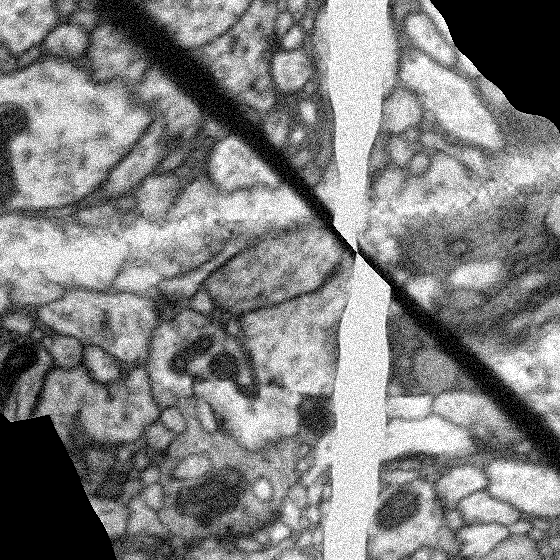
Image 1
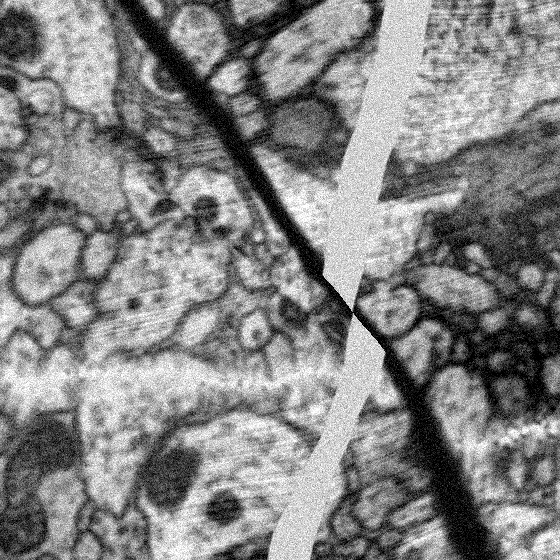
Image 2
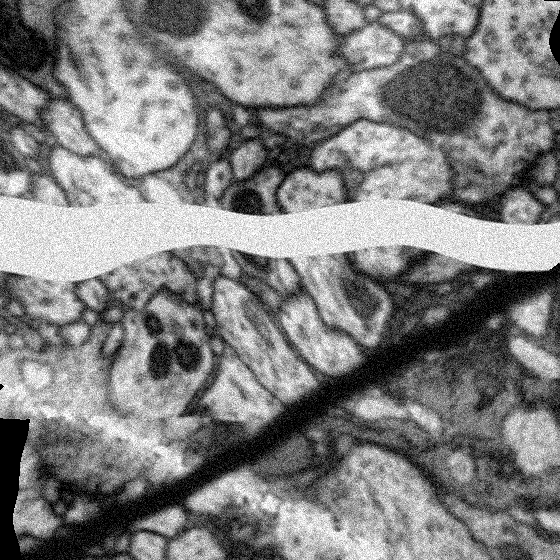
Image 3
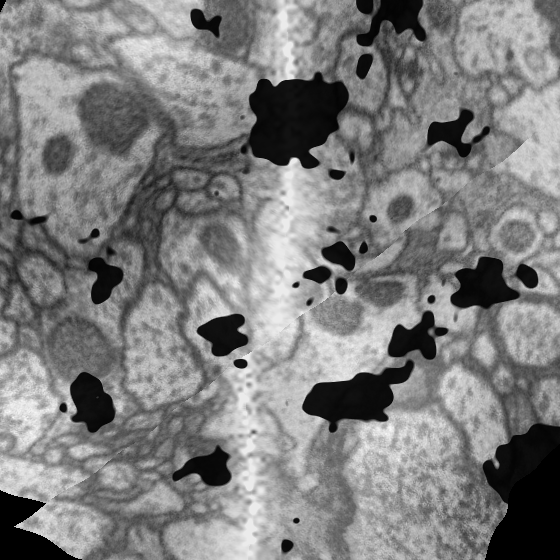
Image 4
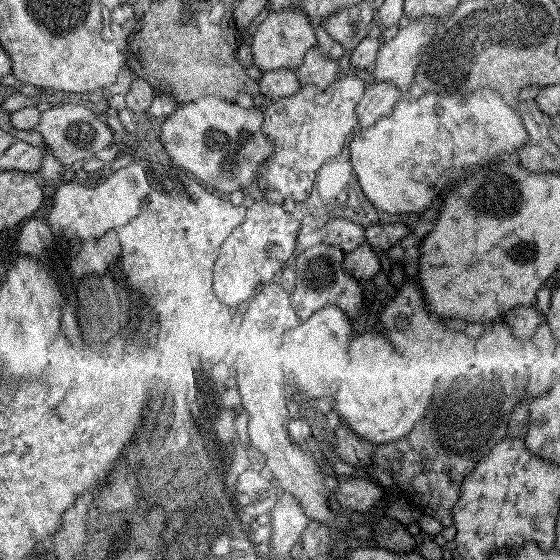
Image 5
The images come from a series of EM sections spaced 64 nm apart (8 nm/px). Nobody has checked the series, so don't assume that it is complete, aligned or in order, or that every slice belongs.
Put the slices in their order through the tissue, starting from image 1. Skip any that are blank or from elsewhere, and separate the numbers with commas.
1, 3, 5, 2, 4

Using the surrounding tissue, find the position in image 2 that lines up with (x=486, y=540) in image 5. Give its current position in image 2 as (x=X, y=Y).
(x=520, y=538)

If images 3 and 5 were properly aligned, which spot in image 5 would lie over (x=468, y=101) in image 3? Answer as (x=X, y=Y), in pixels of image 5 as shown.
(x=461, y=445)

